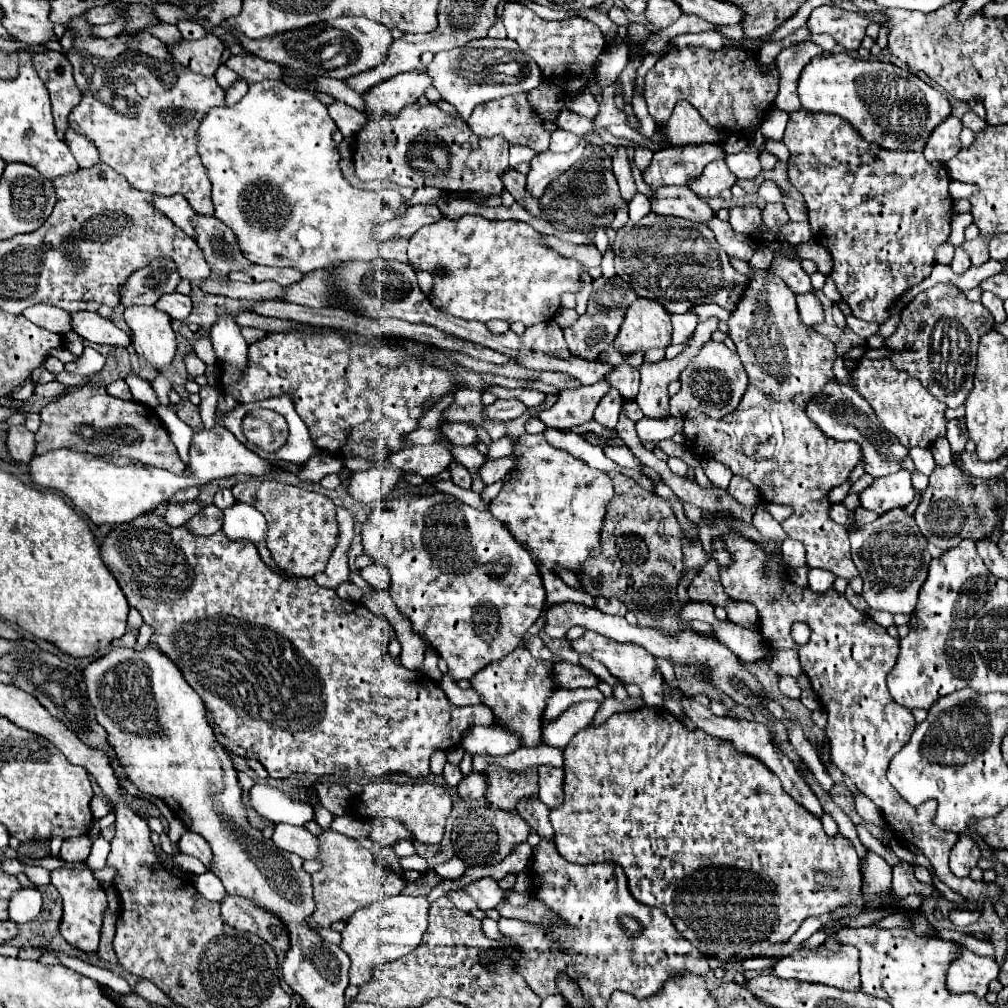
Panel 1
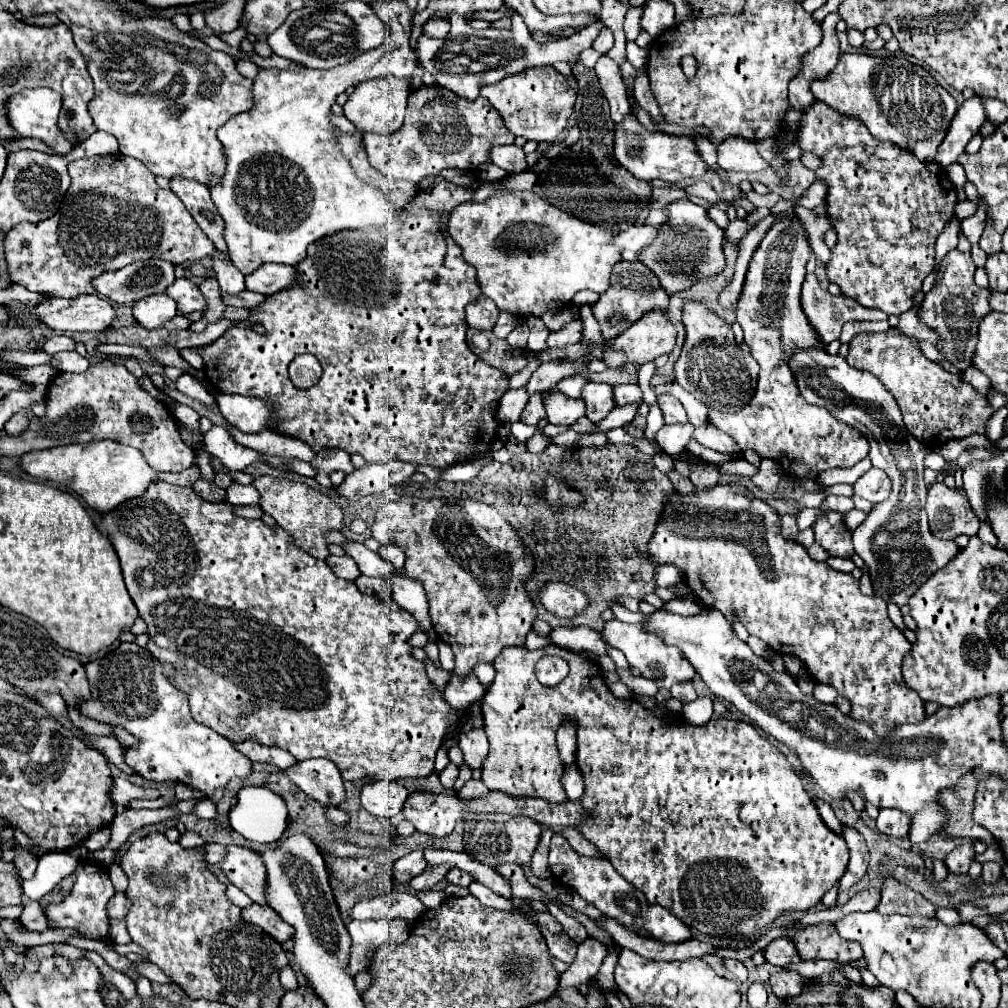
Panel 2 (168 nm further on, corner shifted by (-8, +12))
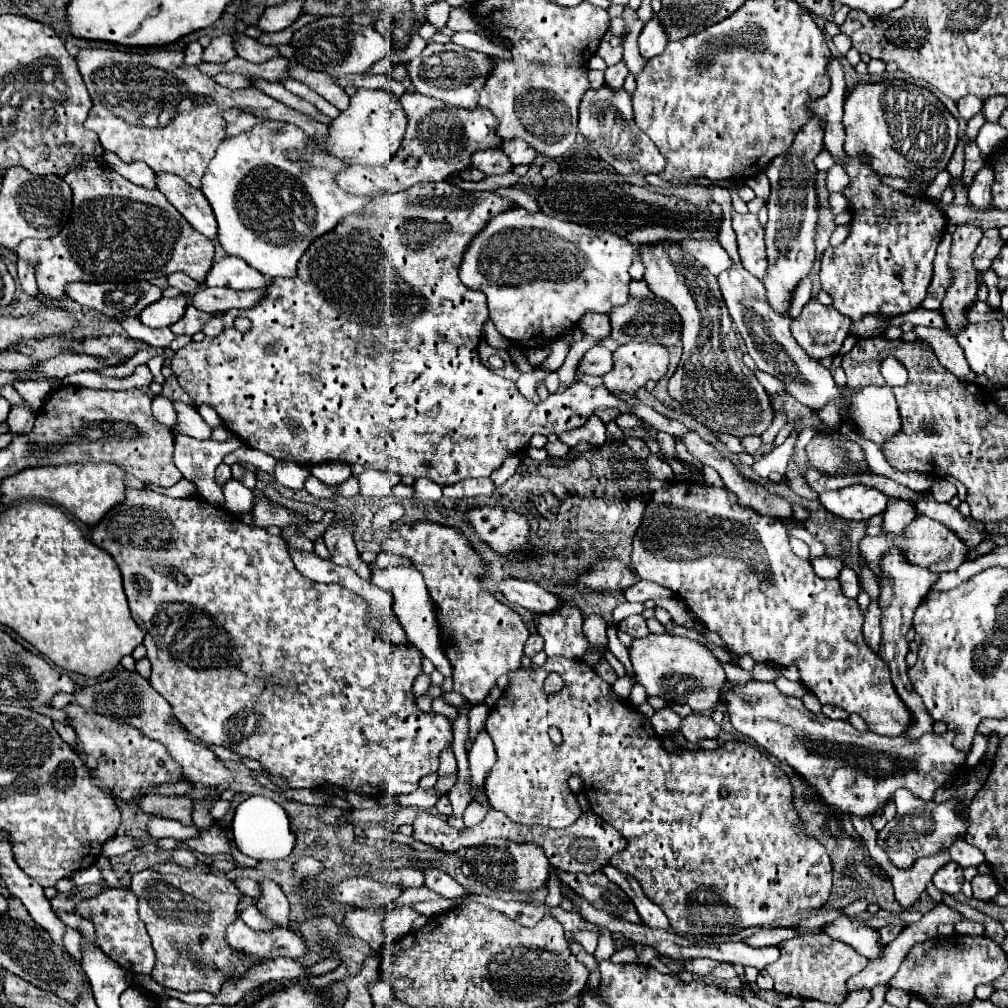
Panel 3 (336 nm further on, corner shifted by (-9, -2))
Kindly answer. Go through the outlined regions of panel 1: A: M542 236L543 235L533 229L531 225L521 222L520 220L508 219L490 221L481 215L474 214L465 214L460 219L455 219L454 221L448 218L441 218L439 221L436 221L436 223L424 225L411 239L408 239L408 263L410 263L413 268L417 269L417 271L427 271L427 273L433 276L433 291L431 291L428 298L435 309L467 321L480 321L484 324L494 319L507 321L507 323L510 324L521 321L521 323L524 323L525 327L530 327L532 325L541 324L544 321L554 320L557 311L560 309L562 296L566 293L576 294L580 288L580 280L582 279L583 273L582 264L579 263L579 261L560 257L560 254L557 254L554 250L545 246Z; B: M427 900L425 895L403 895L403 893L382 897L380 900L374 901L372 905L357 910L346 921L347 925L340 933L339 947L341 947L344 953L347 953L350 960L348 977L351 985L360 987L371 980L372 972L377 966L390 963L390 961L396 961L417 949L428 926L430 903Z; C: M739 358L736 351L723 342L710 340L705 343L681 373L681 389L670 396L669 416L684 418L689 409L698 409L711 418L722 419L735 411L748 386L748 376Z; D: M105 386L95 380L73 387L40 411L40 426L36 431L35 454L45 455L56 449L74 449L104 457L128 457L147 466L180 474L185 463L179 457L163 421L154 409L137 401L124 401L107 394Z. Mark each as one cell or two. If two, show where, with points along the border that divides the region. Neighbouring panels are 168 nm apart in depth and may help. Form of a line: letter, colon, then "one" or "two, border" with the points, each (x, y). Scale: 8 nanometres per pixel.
A: one
B: one
C: one
D: one

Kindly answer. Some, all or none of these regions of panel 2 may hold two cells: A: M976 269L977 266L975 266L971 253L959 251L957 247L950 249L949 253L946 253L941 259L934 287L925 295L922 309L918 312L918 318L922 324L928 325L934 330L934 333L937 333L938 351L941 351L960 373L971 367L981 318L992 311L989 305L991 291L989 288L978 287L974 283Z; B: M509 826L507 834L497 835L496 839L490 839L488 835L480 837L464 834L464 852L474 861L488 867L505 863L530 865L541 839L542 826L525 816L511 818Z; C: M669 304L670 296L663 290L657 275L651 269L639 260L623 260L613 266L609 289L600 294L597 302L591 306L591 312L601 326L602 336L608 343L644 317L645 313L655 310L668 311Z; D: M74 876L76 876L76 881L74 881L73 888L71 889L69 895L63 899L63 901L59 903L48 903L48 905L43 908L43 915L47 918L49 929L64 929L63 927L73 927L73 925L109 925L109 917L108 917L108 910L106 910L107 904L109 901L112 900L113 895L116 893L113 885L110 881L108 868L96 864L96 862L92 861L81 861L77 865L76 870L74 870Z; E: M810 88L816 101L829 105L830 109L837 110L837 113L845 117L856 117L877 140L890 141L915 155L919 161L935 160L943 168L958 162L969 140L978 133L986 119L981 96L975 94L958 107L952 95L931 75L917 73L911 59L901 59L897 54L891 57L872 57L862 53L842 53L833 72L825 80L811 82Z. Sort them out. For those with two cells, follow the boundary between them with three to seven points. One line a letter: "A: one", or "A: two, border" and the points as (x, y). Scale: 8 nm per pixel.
A: one
B: one
C: one
D: one
E: two, border (958, 107), (952, 116), (947, 132), (937, 147), (934, 159)

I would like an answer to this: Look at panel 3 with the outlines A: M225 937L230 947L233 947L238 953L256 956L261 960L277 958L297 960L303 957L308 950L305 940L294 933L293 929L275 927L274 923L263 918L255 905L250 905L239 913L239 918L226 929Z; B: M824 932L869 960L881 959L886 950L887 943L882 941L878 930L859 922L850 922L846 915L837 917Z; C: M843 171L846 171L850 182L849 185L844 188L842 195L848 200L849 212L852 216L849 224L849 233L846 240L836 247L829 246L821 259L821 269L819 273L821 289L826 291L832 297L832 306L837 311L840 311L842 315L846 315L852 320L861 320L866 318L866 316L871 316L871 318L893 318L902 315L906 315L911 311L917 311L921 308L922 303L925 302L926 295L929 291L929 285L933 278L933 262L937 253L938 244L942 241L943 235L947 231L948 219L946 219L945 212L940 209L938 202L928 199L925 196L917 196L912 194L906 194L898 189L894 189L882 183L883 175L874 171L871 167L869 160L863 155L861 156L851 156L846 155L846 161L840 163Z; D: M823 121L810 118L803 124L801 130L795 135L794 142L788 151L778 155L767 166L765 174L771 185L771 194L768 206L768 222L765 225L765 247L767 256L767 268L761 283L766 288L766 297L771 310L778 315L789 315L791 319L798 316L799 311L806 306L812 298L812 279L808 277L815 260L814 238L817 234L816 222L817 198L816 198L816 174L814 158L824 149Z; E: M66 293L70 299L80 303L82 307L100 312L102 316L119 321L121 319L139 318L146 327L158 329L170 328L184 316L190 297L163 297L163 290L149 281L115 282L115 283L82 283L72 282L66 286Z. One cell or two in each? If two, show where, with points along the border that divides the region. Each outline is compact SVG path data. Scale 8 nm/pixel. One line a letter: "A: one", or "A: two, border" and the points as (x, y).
A: two, border (239, 918), (250, 927), (258, 930), (268, 930), (276, 927)
B: one
C: one
D: two, border (807, 276), (793, 291), (789, 314)
E: two, border (163, 297), (150, 303), (139, 314), (139, 317)

